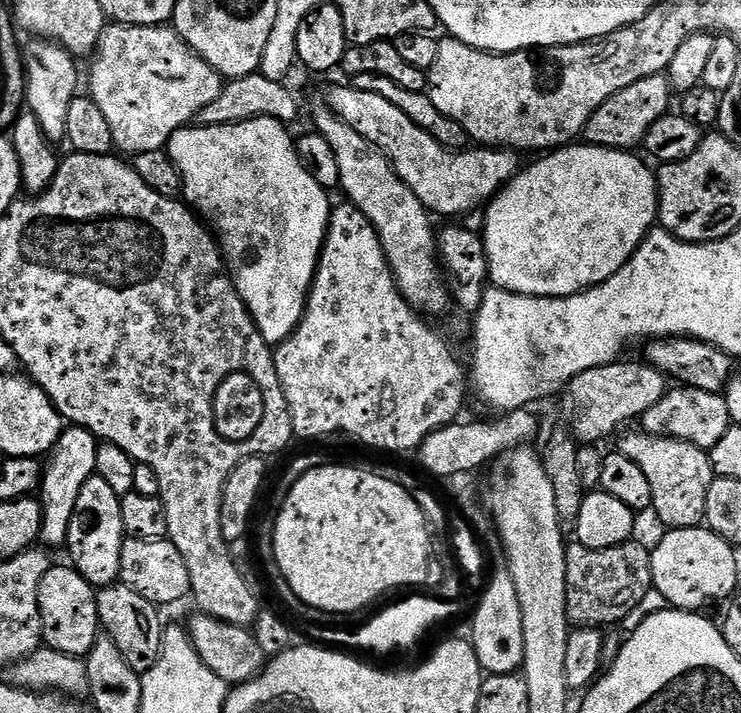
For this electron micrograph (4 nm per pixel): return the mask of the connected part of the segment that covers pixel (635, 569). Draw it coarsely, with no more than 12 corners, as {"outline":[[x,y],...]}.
{"outline":[[567,545],[576,626],[619,625],[652,590],[649,545]]}

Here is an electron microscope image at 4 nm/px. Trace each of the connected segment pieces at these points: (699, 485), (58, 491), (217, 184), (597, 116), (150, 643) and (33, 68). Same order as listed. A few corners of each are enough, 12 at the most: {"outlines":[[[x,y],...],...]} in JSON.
{"outlines":[[[625,431],[618,450],[646,473],[665,529],[705,523],[705,449]],[[65,427],[47,453],[40,540],[68,543],[78,494],[96,475],[101,441]],[[274,118],[180,128],[183,199],[262,338],[302,322],[333,201]],[[665,73],[618,90],[586,122],[599,148],[636,150],[669,115]],[[119,582],[97,591],[100,627],[135,672],[160,661],[161,609]],[[55,40],[26,44],[27,111],[53,145],[68,139],[77,57]]]}

